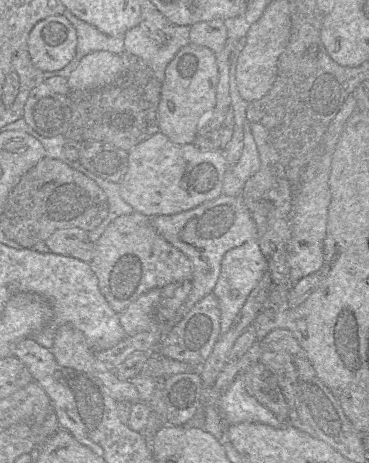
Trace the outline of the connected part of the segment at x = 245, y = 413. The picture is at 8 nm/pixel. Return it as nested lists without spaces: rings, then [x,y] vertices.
[[[243,374],[235,378],[220,398],[218,409],[226,426],[251,422],[280,428],[288,424],[280,421],[268,408],[246,391]]]

